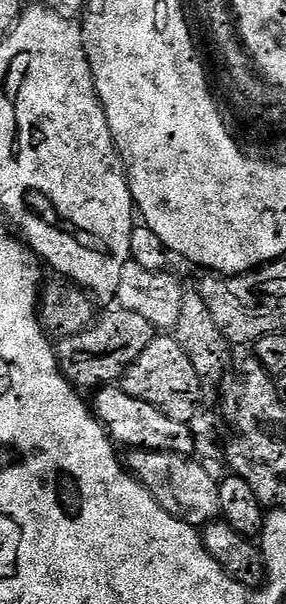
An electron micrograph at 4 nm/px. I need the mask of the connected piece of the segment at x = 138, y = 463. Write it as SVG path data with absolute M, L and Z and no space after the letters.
M133 450L128 453L127 468L134 478L144 486L151 498L175 518L194 526L212 524L221 516L219 506L219 483L197 461L197 458L171 454L170 452L142 452Z

